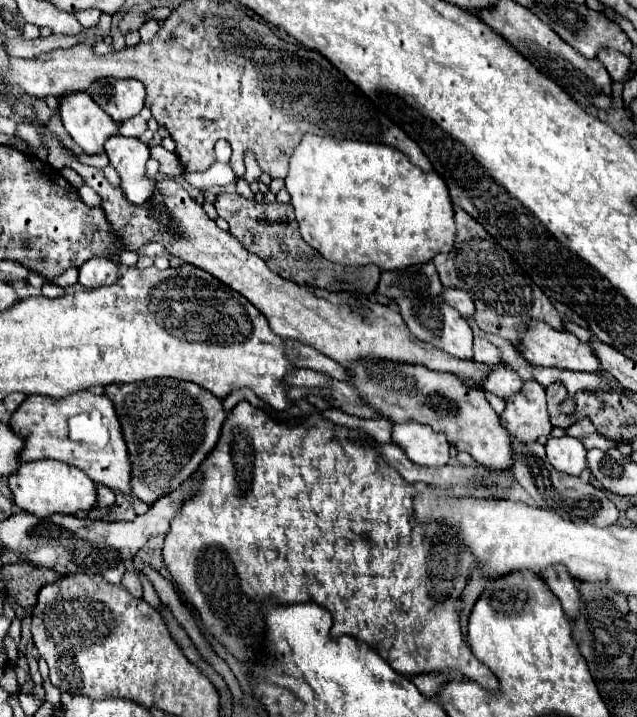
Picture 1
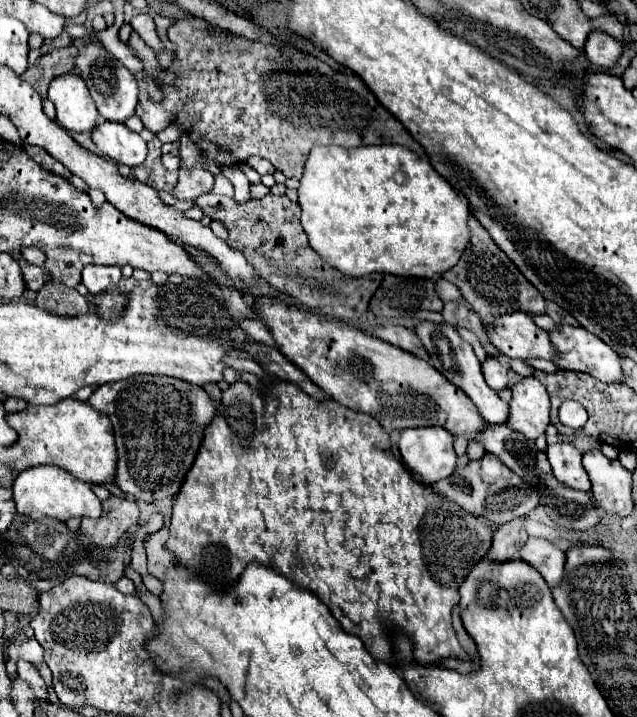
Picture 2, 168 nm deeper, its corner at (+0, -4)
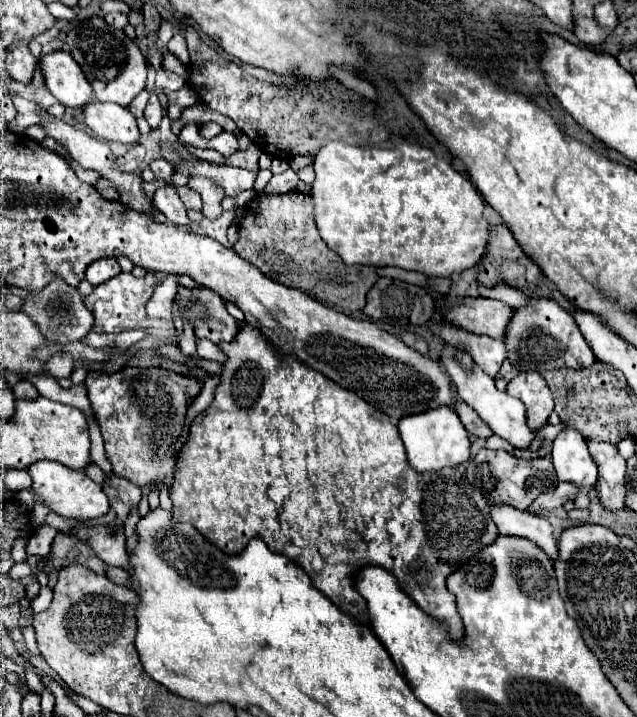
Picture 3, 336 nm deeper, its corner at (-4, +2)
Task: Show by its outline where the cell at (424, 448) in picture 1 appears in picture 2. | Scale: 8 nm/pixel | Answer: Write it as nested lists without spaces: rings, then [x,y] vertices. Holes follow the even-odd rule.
[[[411,428],[401,432],[399,450],[403,462],[417,472],[425,484],[433,484],[451,476],[455,470],[453,436],[445,428]]]

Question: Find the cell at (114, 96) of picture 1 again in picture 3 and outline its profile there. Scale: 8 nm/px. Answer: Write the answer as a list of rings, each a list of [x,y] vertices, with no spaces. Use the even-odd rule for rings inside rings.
[[[93,14],[91,18],[73,24],[67,32],[65,48],[85,72],[99,102],[115,102],[121,106],[129,106],[129,102],[145,88],[147,60],[143,52],[131,38],[127,38],[123,30],[111,28],[99,14]]]

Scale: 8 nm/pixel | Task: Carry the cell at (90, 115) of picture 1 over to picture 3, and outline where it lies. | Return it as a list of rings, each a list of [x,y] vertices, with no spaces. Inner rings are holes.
[[[55,50],[39,60],[47,90],[65,106],[85,106],[91,102],[93,92],[79,70],[79,64],[65,50]]]

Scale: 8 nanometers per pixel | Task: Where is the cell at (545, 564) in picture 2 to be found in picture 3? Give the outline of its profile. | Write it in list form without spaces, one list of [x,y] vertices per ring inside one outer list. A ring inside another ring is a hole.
[[[503,502],[489,504],[489,508],[491,518],[499,528],[499,534],[529,538],[531,542],[541,546],[551,560],[557,558],[557,538],[553,534],[553,526],[545,518],[527,510],[517,510]]]

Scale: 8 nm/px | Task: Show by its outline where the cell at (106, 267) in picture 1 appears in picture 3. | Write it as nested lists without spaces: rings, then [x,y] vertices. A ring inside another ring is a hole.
[[[101,258],[101,260],[93,262],[93,264],[87,268],[85,278],[87,278],[93,286],[97,286],[97,284],[103,284],[103,282],[107,282],[109,278],[117,276],[119,272],[121,272],[121,266],[117,264],[115,258]]]

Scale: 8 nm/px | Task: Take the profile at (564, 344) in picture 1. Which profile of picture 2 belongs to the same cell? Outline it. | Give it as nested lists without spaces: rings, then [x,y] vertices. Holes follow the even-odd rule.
[[[523,312],[501,316],[501,320],[497,320],[497,332],[493,332],[489,340],[497,346],[501,354],[513,360],[531,360],[531,358],[557,360],[559,358],[559,352],[553,346],[549,332],[541,330],[531,320],[531,316]]]

